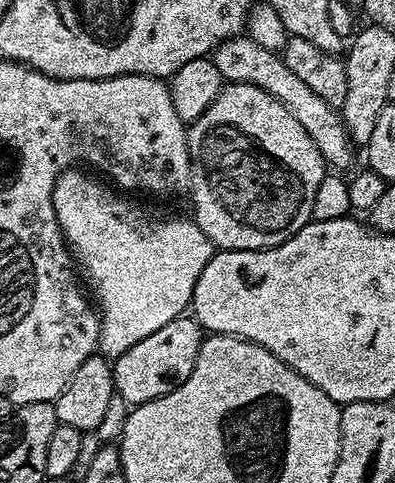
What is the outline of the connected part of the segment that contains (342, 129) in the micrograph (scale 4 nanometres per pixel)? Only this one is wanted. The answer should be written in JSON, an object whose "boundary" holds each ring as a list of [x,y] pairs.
{"boundary":[[[240,34],[234,36],[232,40],[216,44],[213,59],[217,70],[221,70],[224,81],[232,84],[252,84],[273,94],[284,104],[293,114],[293,118],[297,118],[297,122],[301,122],[301,126],[305,126],[305,130],[309,130],[313,142],[317,142],[317,150],[321,150],[324,161],[330,167],[331,164],[335,167],[332,169],[343,170],[339,168],[350,166],[353,141],[351,133],[347,131],[347,125],[343,122],[342,115],[336,109],[331,108],[329,102],[325,102],[325,98],[313,94],[313,90],[309,90],[309,86],[305,86],[305,82],[301,82],[301,78],[297,78],[297,74],[293,74],[293,70],[289,70],[289,66],[285,66],[279,52],[259,46],[248,35]]]}

